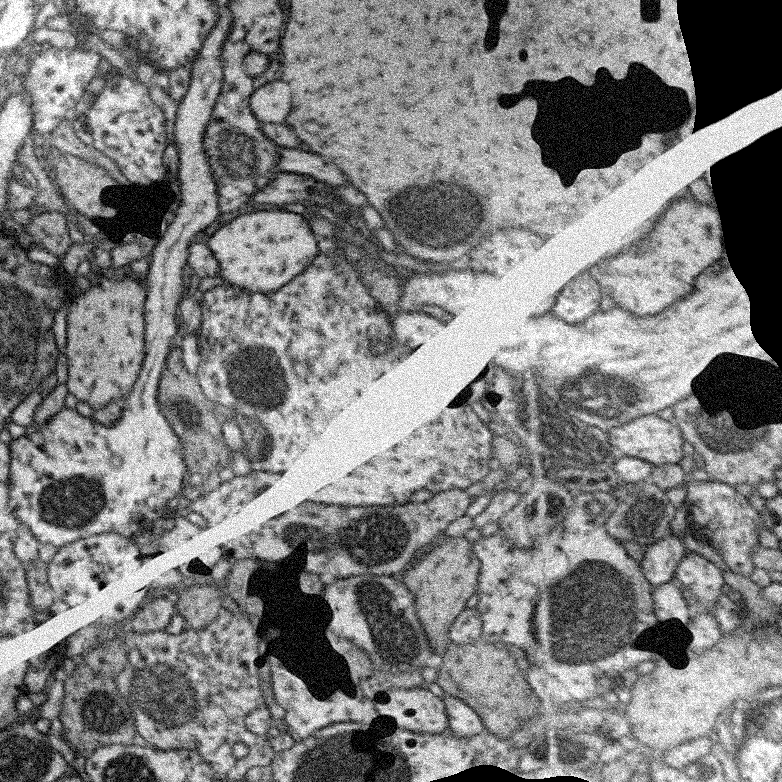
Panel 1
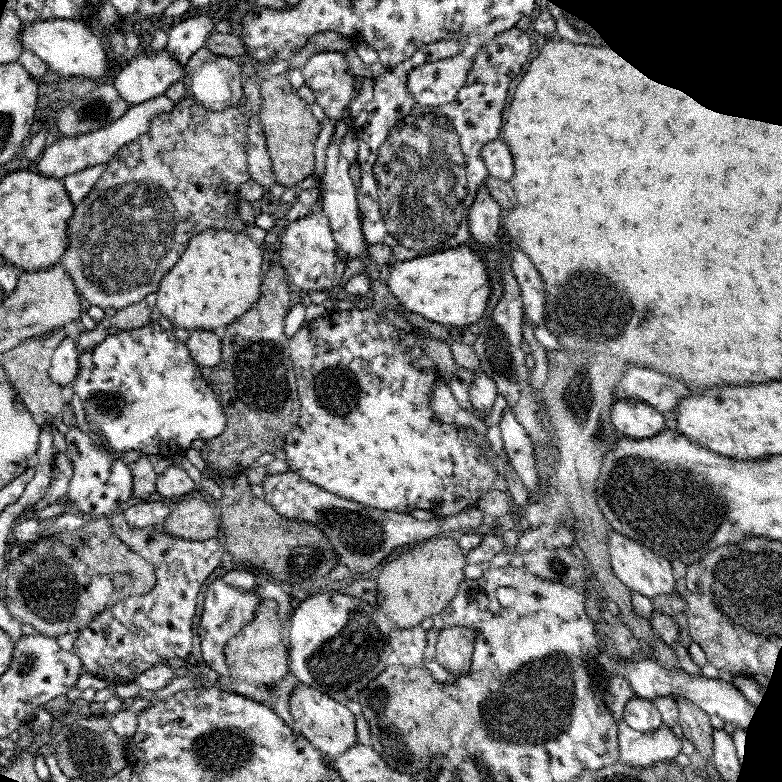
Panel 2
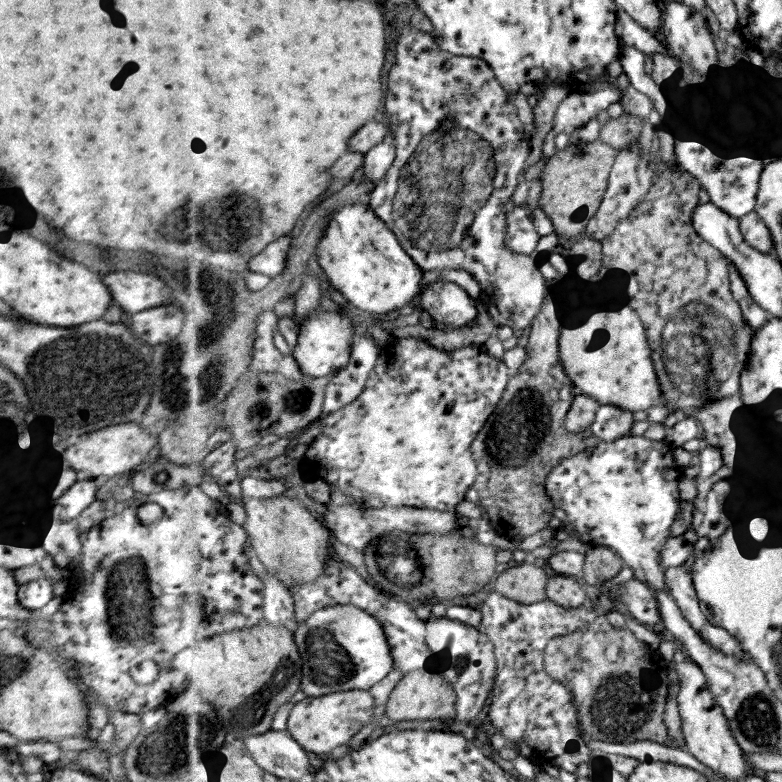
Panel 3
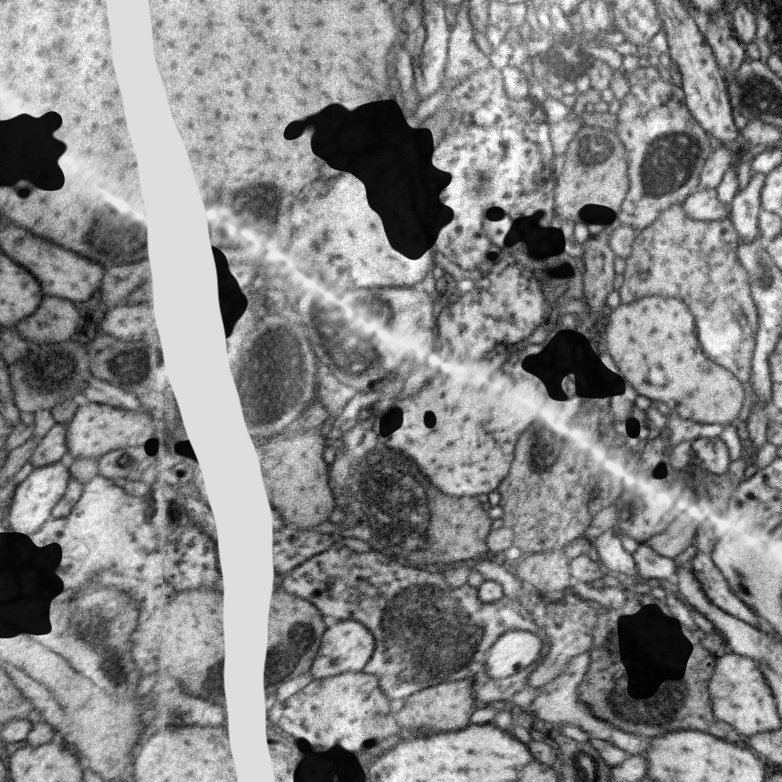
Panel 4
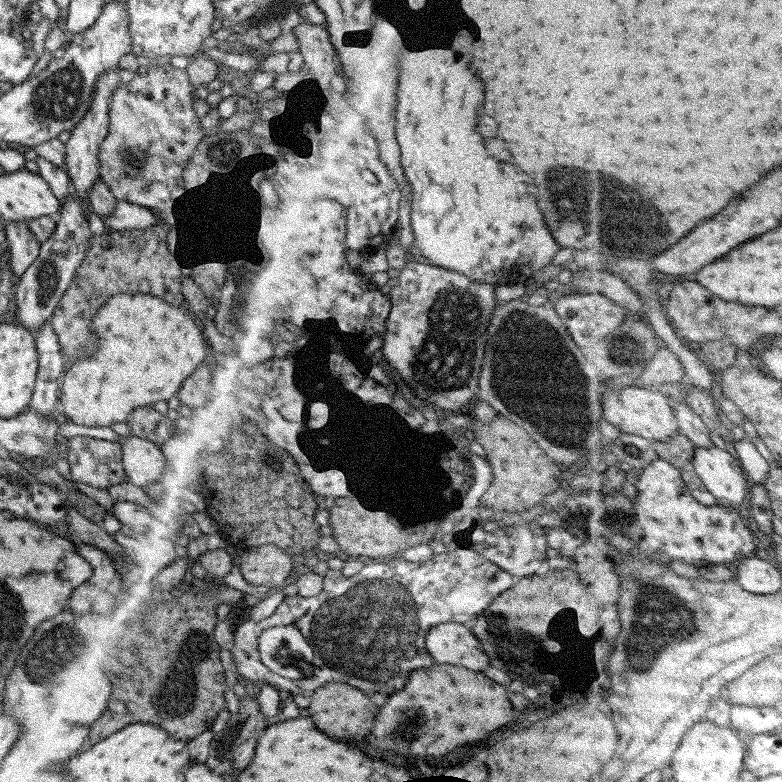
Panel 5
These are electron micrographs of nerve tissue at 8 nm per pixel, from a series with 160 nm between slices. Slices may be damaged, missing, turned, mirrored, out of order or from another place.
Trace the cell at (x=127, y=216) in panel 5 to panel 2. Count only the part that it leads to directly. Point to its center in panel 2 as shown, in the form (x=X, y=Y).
(x=69, y=155)

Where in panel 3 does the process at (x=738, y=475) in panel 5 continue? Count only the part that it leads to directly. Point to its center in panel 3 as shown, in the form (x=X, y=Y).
(x=58, y=537)

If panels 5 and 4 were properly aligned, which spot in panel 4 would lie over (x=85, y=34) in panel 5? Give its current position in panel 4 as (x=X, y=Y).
(x=720, y=26)

